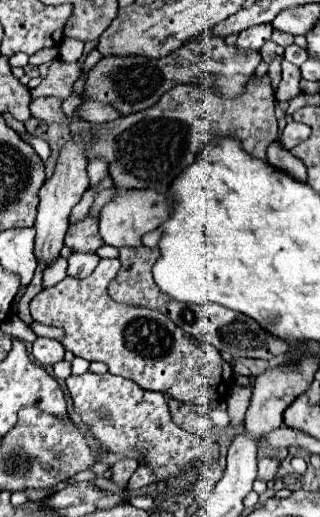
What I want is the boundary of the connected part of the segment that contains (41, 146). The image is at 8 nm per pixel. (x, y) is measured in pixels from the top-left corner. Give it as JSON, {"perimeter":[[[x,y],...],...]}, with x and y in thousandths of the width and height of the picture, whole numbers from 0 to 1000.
{"perimeter":[[[84,257],[75,261],[75,273],[103,284],[134,313],[150,309],[159,300],[159,288],[141,271]]]}

